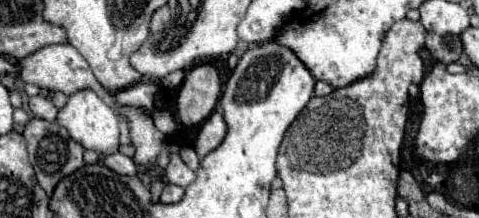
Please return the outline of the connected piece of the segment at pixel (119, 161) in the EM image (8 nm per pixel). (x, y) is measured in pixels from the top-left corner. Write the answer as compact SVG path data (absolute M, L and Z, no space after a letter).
M121 152L109 154L109 156L105 158L105 166L111 168L111 170L115 170L117 174L125 174L125 176L135 176L135 174L137 174L135 162L133 162L129 156L121 154Z

